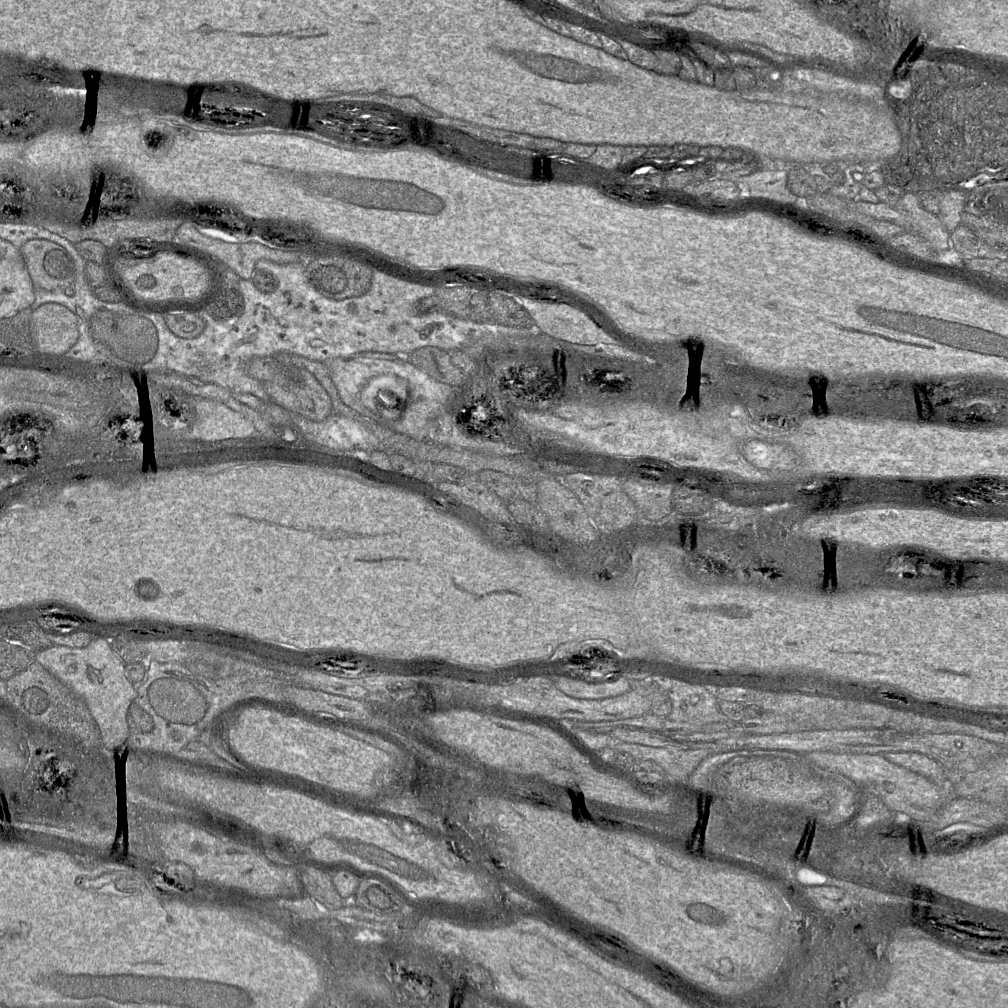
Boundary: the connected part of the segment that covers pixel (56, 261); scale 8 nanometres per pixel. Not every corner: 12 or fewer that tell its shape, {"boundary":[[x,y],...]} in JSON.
{"boundary":[[60,245],[20,249],[35,288],[65,290],[75,263]]}

